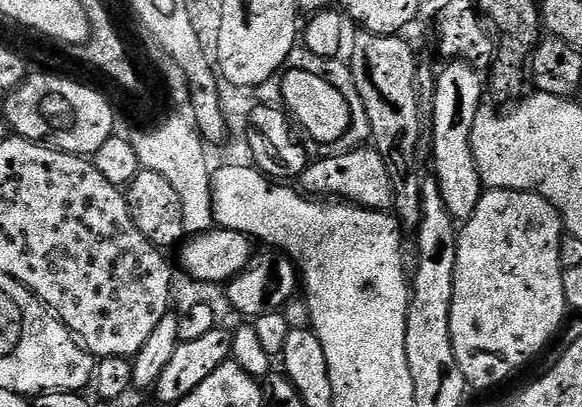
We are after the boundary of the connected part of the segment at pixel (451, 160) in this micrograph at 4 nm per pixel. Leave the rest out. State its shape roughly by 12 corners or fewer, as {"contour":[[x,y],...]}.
{"contour":[[449,61],[435,79],[433,171],[454,220],[483,194],[471,147],[482,72]]}

